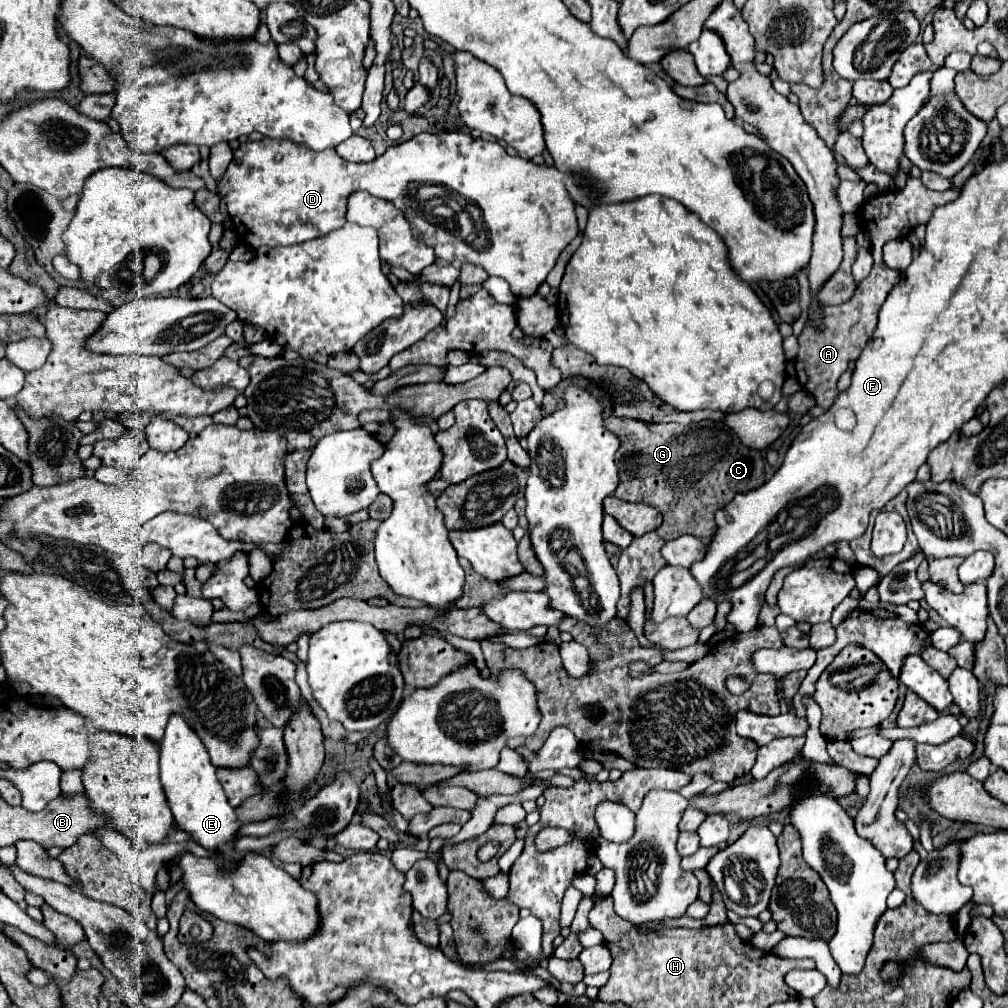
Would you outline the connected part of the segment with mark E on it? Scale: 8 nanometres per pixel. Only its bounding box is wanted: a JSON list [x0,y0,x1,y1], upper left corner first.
[161,714,241,852]

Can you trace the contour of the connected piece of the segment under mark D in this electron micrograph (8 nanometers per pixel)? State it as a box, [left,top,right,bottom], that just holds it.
[217,132,579,298]

